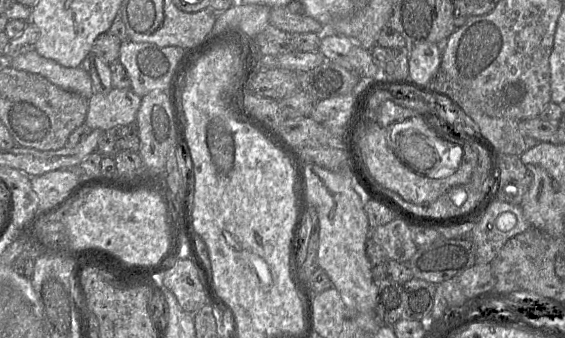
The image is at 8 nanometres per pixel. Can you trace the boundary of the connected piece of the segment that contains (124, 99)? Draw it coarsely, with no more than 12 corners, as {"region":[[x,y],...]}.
{"region":[[113,88],[88,99],[84,124],[108,131],[135,123],[141,97]]}

